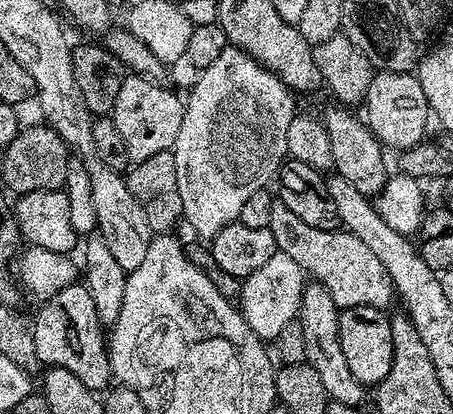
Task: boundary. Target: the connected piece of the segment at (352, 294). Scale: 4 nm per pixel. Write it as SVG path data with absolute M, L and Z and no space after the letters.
M276 200L273 204L270 230L273 232L275 249L289 260L297 260L304 275L319 282L333 296L333 304L340 310L368 306L387 310L391 301L396 301L395 286L391 283L385 264L377 260L373 248L368 248L357 236L342 228L325 231L312 228L300 220L294 212L289 212L285 204Z

